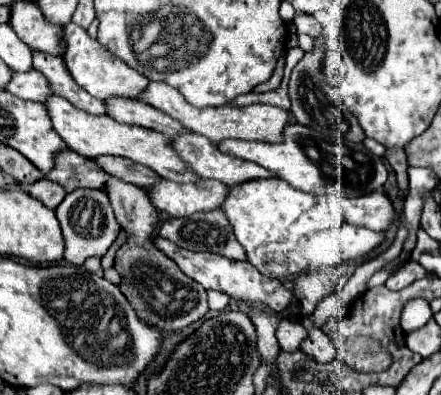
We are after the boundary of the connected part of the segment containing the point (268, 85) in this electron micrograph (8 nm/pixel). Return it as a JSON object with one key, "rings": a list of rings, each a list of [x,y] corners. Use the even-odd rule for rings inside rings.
{"rings":[[[284,56],[278,60],[278,66],[276,66],[276,70],[274,70],[274,76],[272,76],[268,82],[264,82],[264,84],[260,84],[260,86],[256,86],[254,90],[256,90],[256,92],[266,92],[266,90],[274,90],[276,86],[280,86],[282,70],[284,70]]]}

